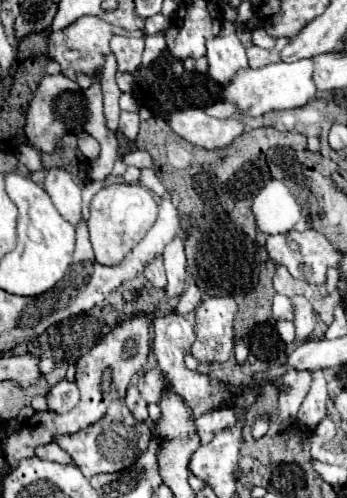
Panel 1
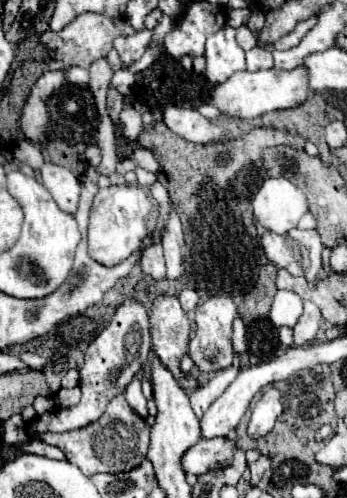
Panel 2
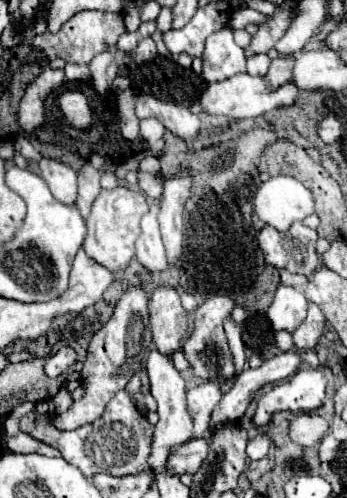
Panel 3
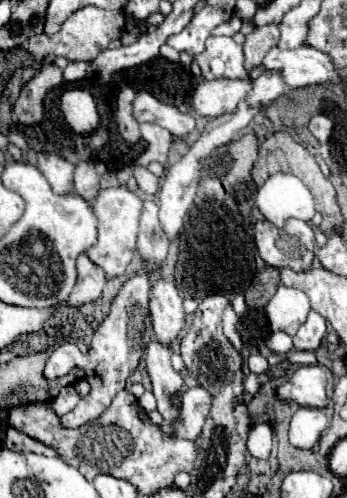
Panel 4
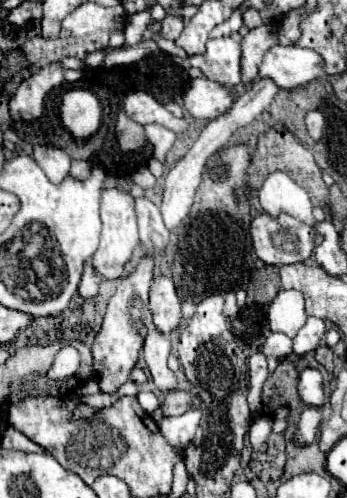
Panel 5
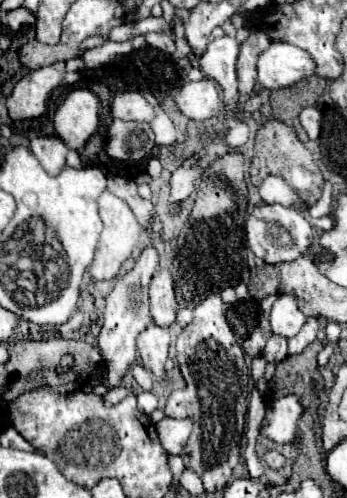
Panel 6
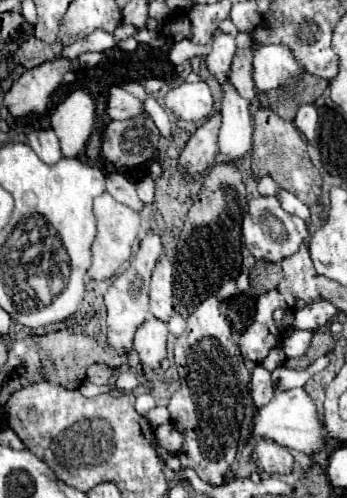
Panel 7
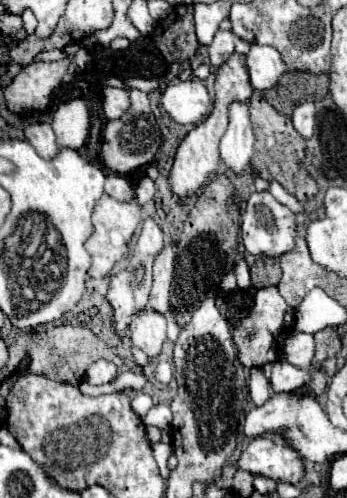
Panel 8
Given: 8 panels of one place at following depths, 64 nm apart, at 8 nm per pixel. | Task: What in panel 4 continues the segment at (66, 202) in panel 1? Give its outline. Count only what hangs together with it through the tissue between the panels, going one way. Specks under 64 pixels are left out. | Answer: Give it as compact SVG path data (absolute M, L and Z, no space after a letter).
M38 152L38 168L46 176L46 180L50 182L50 186L56 194L64 194L74 188L74 182L72 182L74 164L68 162L66 158L62 158L60 154Z

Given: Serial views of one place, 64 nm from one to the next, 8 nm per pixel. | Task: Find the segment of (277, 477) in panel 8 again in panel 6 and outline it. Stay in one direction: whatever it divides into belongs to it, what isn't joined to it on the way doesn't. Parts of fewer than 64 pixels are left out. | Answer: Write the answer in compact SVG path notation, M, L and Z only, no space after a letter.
M266 450L264 460L266 460L266 466L272 470L282 470L286 466L286 456L278 450Z

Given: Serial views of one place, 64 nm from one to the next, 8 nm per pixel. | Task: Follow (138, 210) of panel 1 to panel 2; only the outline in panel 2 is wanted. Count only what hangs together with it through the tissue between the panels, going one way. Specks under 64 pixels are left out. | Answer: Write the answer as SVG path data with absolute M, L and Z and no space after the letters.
M108 186L100 188L90 210L90 224L88 224L88 252L90 256L104 264L116 266L124 262L134 250L138 250L140 240L146 232L144 216L152 210L152 200L148 192L140 186Z

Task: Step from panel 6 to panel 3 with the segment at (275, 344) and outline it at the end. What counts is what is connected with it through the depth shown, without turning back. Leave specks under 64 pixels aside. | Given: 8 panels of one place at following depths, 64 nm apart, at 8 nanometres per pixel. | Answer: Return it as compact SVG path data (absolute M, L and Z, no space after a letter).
M276 332L276 348L280 348L282 352L288 352L294 348L294 342L292 342L292 334L290 332Z

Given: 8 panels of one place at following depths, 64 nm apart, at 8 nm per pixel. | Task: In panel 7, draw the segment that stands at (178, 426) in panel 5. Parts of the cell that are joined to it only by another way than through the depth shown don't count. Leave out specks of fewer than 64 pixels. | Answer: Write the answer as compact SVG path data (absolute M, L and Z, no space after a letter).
M164 424L164 426L156 428L156 440L164 448L168 448L168 452L174 454L182 444L182 434L172 424Z

